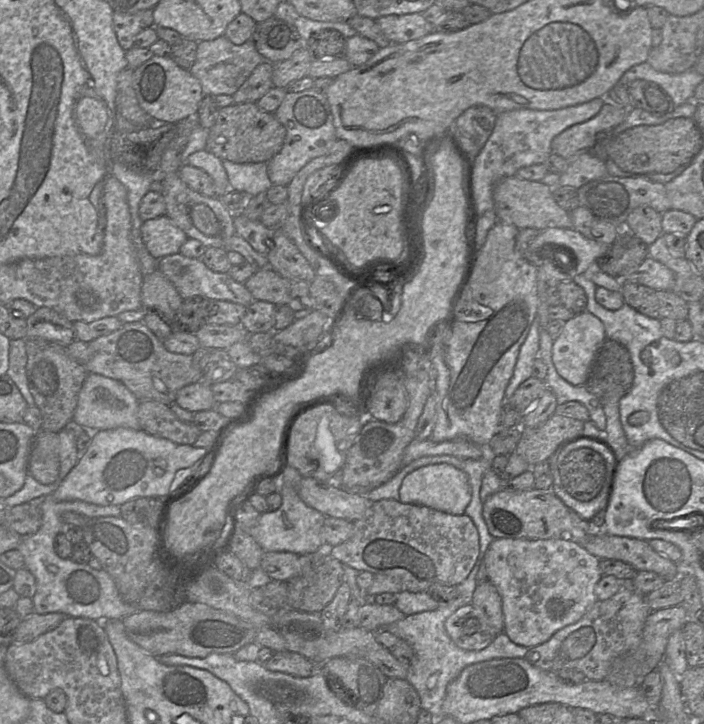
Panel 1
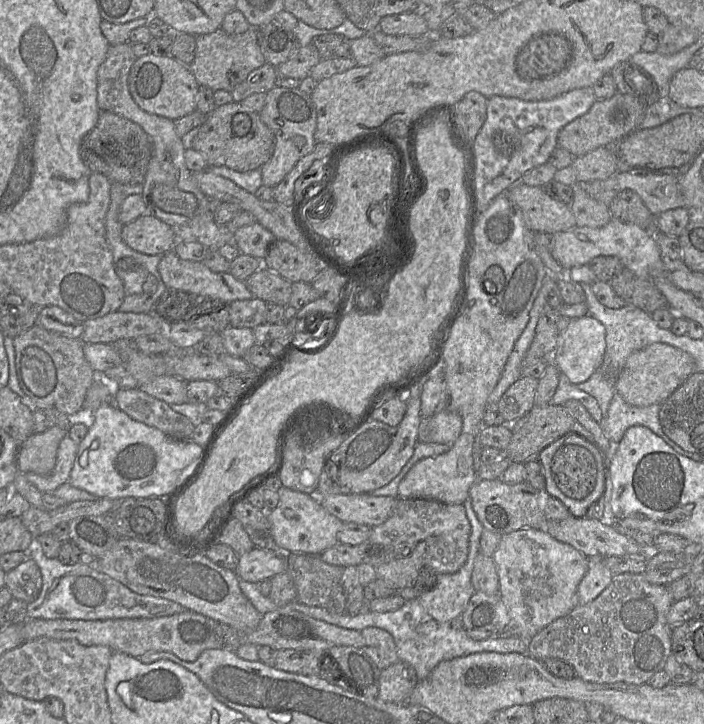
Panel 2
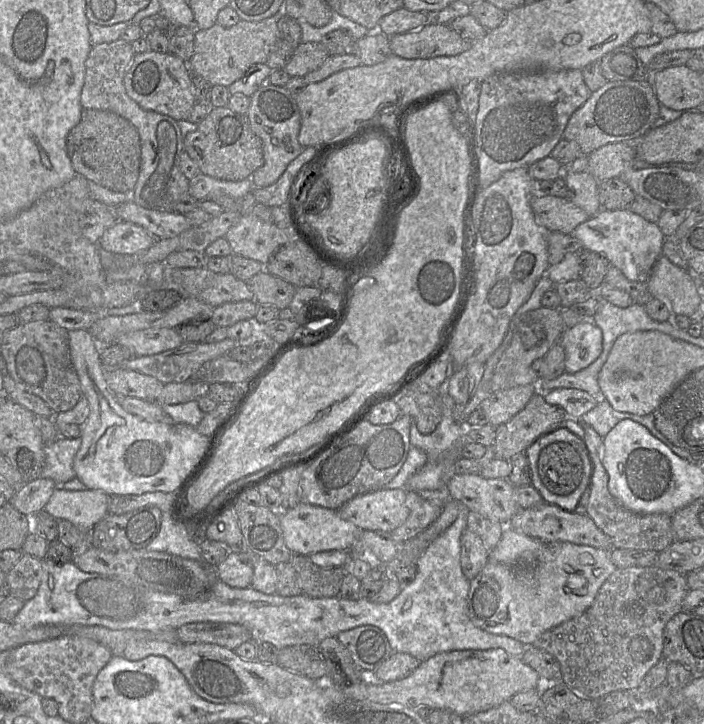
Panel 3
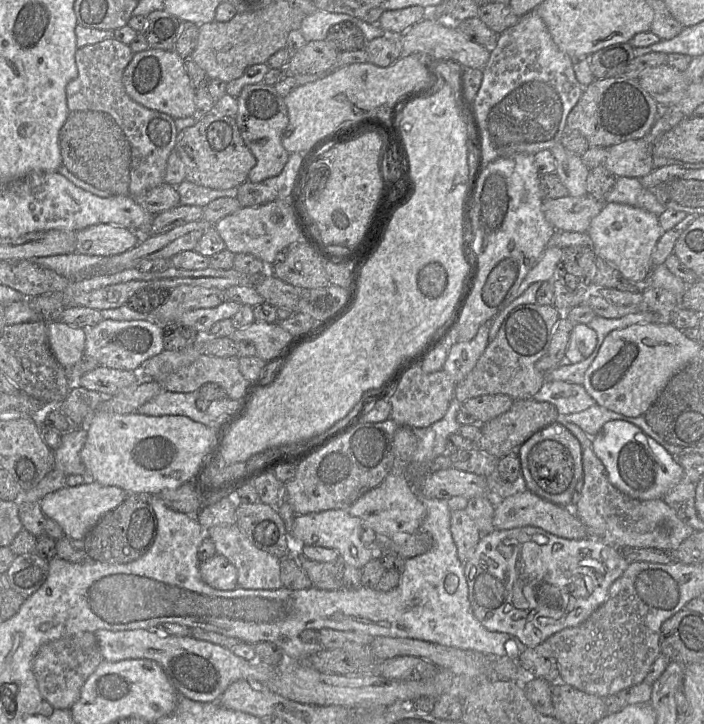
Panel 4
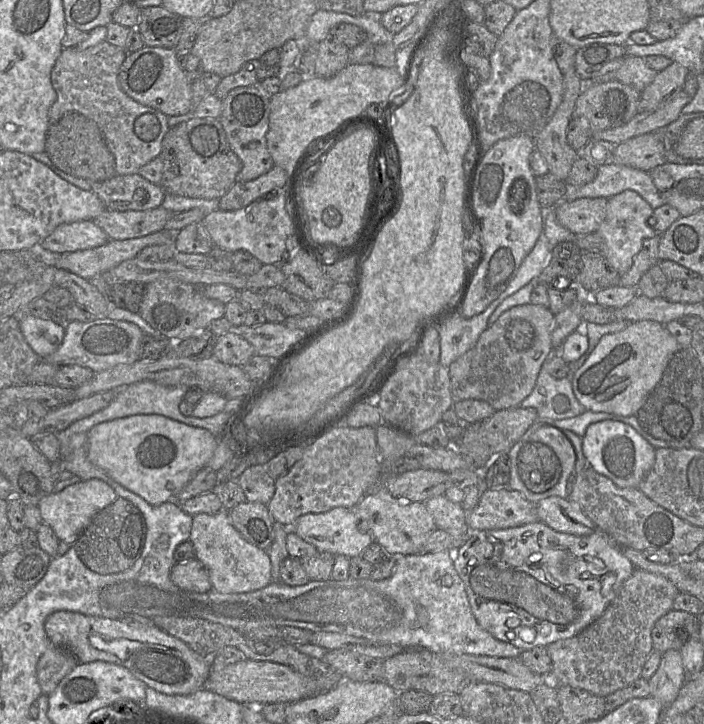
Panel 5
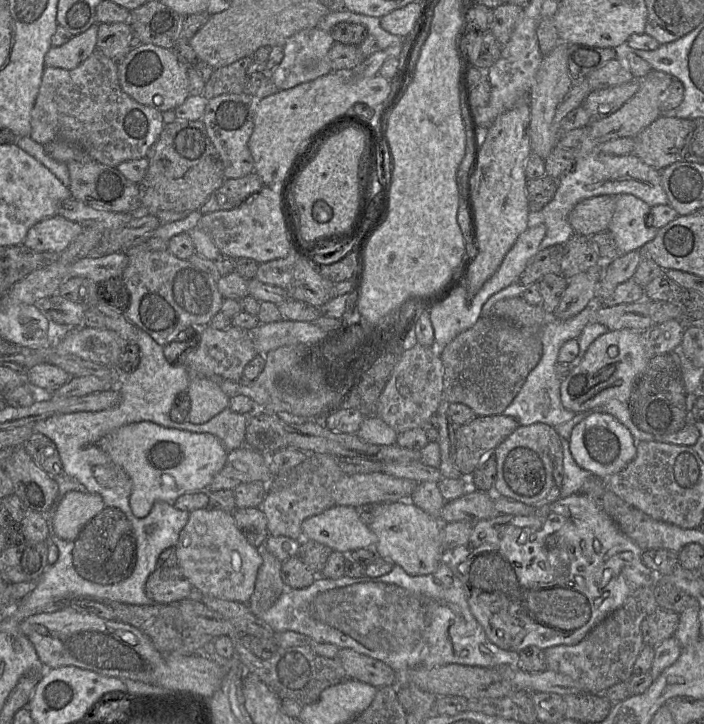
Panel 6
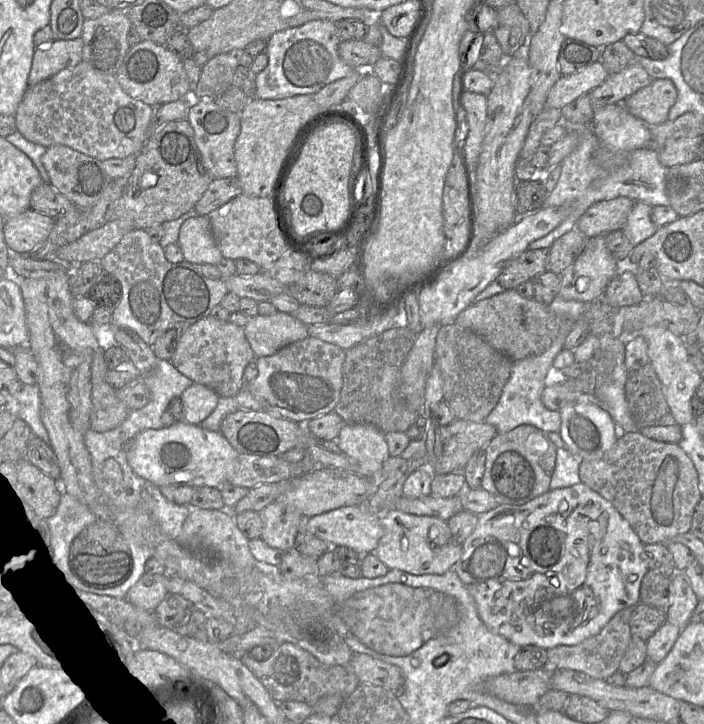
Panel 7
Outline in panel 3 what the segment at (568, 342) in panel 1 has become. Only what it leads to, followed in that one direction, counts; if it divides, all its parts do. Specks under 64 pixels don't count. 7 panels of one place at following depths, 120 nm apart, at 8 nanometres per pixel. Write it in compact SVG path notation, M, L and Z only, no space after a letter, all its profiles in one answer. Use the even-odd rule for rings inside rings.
M589 321L565 329L559 341L565 351L565 372L571 374L593 363L602 350L602 332Z

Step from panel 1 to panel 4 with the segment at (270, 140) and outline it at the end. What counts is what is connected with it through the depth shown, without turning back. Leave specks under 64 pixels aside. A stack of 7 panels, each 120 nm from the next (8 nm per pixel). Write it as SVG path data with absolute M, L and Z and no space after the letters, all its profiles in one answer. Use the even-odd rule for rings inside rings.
M214 112L179 131L174 150L185 165L185 180L211 189L226 190L240 186L248 180L248 174L256 164L256 158L245 144L235 118Z

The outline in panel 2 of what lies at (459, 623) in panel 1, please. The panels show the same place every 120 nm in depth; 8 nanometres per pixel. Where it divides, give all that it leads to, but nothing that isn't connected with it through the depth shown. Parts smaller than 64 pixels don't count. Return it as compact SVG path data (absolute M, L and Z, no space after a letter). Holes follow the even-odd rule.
M475 591L461 615L461 627L473 640L513 636L508 610L499 594Z

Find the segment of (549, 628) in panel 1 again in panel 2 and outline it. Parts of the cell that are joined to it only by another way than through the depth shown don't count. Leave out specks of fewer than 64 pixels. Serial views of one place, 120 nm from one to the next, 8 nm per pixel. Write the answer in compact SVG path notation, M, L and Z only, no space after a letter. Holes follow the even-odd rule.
M522 528L502 535L492 558L513 636L528 640L578 606L577 588L588 570L589 558L573 546L540 529Z

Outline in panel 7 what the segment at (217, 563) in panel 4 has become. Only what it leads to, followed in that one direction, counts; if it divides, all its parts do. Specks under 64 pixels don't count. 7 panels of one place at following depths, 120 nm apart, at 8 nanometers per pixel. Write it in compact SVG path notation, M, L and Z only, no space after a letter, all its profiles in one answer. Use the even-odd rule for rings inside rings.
M144 574L129 589L125 599L140 609L154 611L168 593L167 579L165 574Z

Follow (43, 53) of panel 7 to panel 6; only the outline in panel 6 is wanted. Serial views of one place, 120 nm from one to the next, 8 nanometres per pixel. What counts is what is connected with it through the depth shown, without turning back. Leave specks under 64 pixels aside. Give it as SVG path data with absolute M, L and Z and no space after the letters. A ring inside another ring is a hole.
M94 23L66 43L52 46L44 56L45 67L73 69L96 49L98 24Z

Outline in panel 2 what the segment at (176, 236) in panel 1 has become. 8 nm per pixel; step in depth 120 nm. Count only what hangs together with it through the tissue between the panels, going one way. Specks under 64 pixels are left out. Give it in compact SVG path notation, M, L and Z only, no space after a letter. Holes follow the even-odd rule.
M150 214L125 224L121 236L130 248L146 255L164 255L177 242L172 227Z

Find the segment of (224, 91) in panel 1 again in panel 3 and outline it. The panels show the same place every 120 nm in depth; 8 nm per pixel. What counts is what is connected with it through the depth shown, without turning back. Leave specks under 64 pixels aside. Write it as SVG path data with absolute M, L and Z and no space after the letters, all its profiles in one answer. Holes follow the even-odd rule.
M273 15L260 21L240 20L231 27L215 23L212 27L194 34L194 53L189 62L192 74L199 75L211 85L230 86L243 77L254 64L266 63L272 46L279 40L278 18Z

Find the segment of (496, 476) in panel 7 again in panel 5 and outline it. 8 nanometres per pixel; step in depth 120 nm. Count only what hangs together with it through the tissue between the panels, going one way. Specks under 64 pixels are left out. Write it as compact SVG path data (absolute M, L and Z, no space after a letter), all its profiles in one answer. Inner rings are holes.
M537 419L527 429L523 436L511 447L511 449L508 451L508 456L510 460L510 466L511 460L517 460L517 471L521 480L523 481L524 485L534 493L543 493L554 487L559 481L563 467L563 473L567 473L566 476L569 476L567 479L566 491L570 496L575 479L577 477L575 470L576 454L573 445L562 430L553 427L552 425L548 425L545 422L541 422Z

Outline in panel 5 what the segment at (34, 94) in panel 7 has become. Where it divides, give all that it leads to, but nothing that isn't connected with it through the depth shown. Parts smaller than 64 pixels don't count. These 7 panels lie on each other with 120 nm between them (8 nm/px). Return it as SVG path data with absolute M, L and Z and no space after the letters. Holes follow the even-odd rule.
M105 40L85 50L63 48L50 76L57 97L48 111L49 125L72 111L95 121L115 158L117 175L138 174L142 166L158 157L163 138L170 128L165 114L134 101L121 90L118 74L127 55L126 49Z

